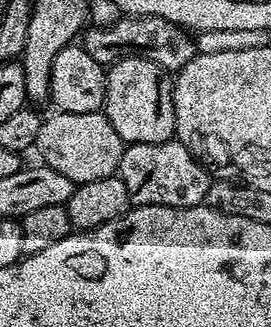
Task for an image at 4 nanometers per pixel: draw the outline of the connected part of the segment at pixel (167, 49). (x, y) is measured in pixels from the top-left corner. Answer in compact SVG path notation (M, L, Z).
M132 16L120 18L115 24L108 28L88 27L81 36L81 47L93 57L95 61L104 66L115 64L118 60L124 60L130 56L140 56L157 66L161 66L168 74L178 74L180 70L190 62L197 54L196 37L188 29L169 22L165 18L156 16Z

